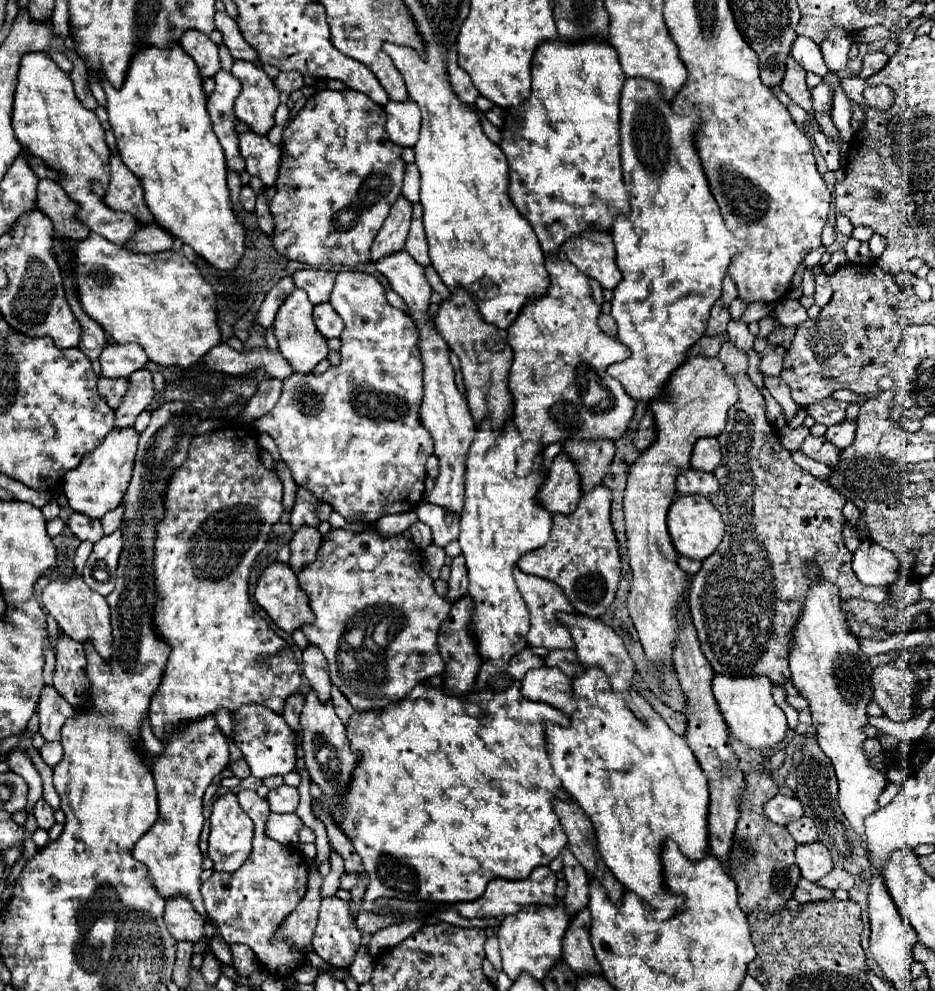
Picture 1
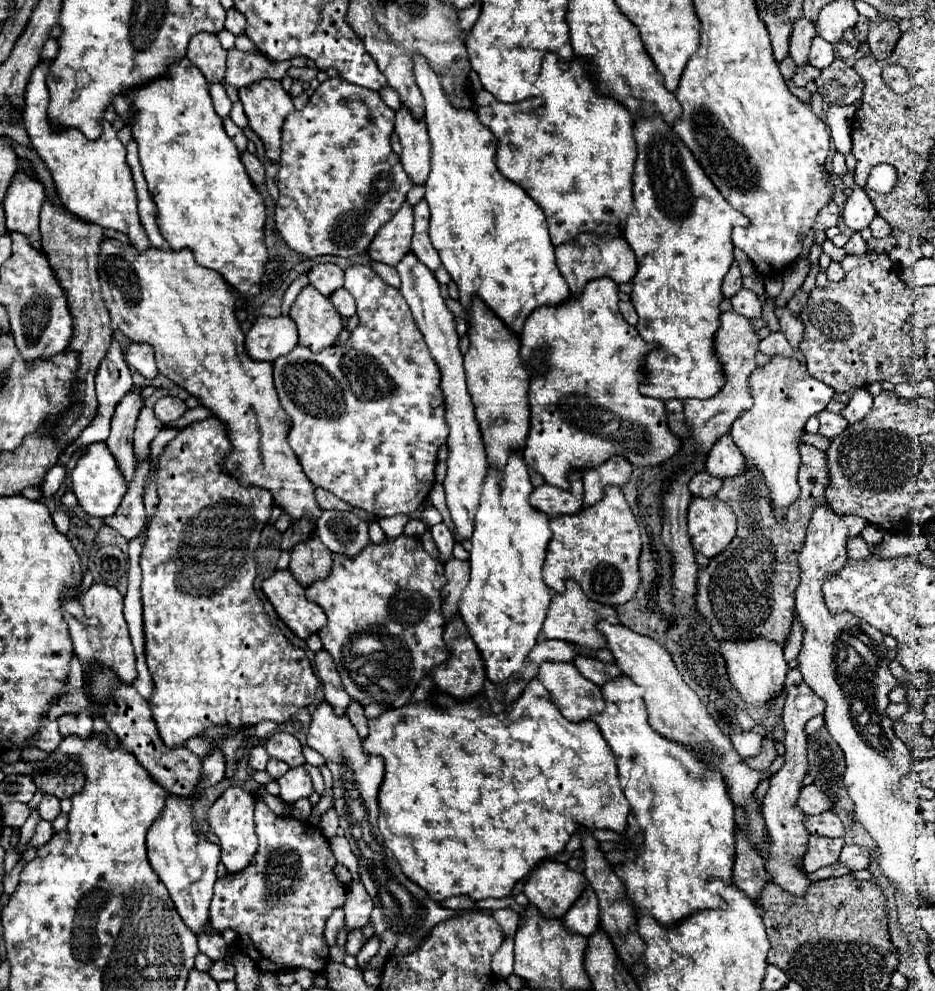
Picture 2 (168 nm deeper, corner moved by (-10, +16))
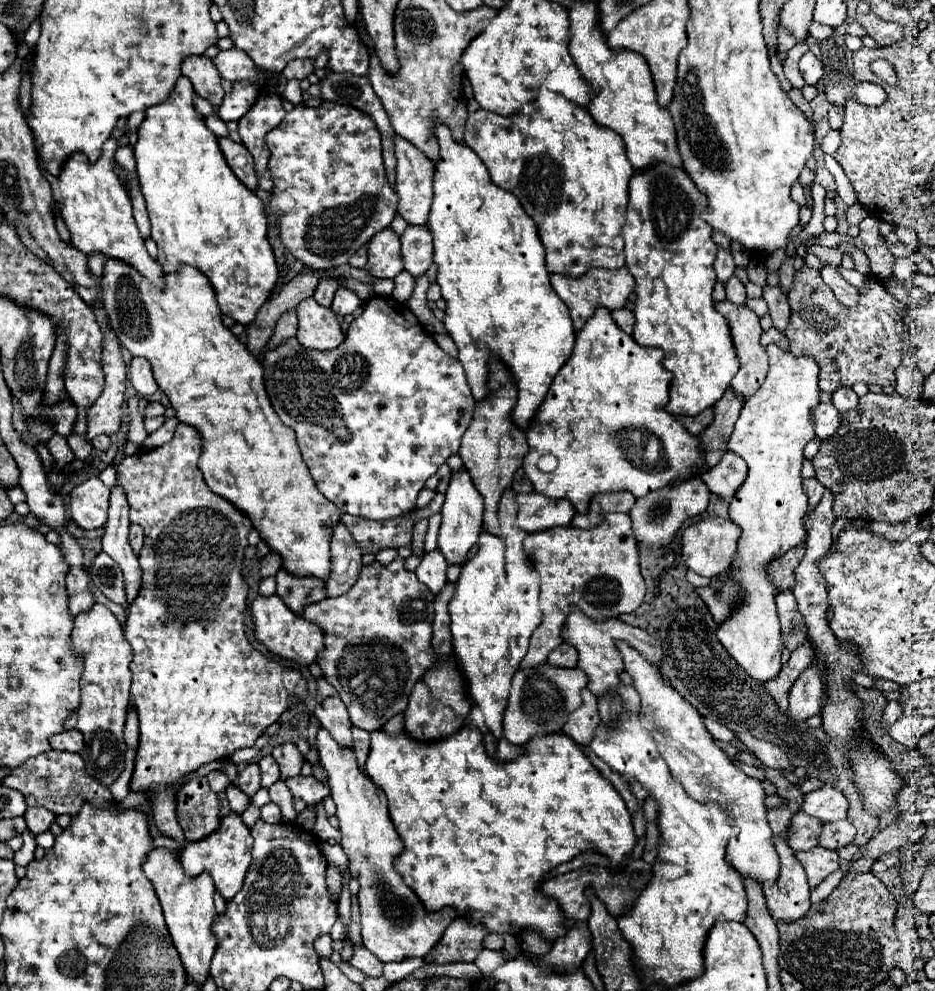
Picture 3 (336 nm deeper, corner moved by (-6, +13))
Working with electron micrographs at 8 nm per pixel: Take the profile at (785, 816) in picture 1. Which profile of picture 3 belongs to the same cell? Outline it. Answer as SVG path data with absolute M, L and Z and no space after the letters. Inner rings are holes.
M824 785L818 791L812 791L804 797L804 805L802 809L812 815L818 817L824 823L830 821L838 821L838 819L846 819L848 813L848 799L844 797L844 793L836 787Z

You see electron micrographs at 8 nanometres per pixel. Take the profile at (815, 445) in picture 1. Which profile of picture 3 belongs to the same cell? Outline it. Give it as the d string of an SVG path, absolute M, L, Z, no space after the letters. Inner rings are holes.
M820 403L814 413L814 431L818 439L826 439L828 435L834 435L836 429L840 427L840 419L842 415L838 413L838 409L832 403Z

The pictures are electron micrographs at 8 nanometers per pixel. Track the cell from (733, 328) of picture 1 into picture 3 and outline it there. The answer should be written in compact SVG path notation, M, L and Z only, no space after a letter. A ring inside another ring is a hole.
M732 275L726 281L726 299L732 303L738 303L738 305L744 305L744 301L746 301L746 289L736 275Z

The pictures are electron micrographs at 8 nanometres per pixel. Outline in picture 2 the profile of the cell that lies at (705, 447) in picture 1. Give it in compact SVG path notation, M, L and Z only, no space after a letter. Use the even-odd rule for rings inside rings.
M728 434L718 438L718 442L708 452L706 470L712 476L728 478L728 476L736 476L738 472L742 472L742 466L744 466L744 456L740 448L734 444L734 440L730 440Z

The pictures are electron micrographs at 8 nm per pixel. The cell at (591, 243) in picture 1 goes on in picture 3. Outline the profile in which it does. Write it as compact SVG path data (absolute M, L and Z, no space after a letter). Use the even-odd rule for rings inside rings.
M622 267L618 271L592 269L590 273L586 273L584 277L578 277L578 279L568 279L564 275L550 275L550 283L552 283L554 291L558 293L558 297L568 305L572 325L574 325L576 333L584 327L584 323L594 315L594 311L598 307L606 307L608 311L622 309L626 305L626 301L628 301L628 295L634 289L634 279L632 279L632 275L630 275L630 271L626 267Z

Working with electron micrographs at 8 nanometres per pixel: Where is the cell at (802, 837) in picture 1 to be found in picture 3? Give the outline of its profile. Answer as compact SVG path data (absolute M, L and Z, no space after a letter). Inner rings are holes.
M834 821L834 823L826 823L822 829L822 837L820 837L820 845L832 851L838 851L846 845L850 845L856 837L856 829L852 823L848 821Z

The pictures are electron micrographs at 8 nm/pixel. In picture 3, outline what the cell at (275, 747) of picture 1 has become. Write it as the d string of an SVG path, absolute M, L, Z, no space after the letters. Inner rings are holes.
M284 743L284 745L274 747L272 757L276 759L276 763L280 767L280 779L282 781L296 777L302 769L302 763L304 763L304 755L298 751L298 747L294 743Z

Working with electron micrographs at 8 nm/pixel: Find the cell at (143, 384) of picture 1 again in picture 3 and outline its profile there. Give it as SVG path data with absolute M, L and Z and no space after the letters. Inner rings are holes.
M116 485L110 493L110 509L108 521L104 525L106 533L102 537L102 551L108 553L122 569L124 583L126 583L126 601L132 603L142 585L142 569L138 557L132 553L128 543L128 505L124 491Z

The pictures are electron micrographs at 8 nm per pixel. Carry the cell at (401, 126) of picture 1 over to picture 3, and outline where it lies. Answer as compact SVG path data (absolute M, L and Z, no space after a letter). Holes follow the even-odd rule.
M394 137L396 147L396 193L398 193L398 215L404 217L404 221L408 225L428 225L428 213L430 213L430 203L434 197L432 191L432 175L434 175L434 165L430 159L426 159L426 155L422 151L418 151L412 143L406 143L406 139L402 137Z

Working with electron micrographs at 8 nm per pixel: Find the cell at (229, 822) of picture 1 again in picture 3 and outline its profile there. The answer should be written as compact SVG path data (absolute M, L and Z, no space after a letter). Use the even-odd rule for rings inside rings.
M230 813L228 817L224 817L218 831L214 831L210 837L196 843L188 843L180 857L186 877L196 877L202 871L208 871L214 881L216 891L226 901L230 901L242 889L250 861L252 861L252 835L250 835L250 829L242 823L240 815L236 813Z

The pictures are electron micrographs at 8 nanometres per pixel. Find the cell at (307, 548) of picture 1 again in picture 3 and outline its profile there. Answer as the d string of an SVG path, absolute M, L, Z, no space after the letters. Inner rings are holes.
M282 569L278 571L276 581L278 581L276 593L286 603L286 607L290 607L290 611L294 611L296 615L302 615L302 609L306 605L318 603L326 597L326 585L322 585L322 581L318 579L290 577L290 573Z

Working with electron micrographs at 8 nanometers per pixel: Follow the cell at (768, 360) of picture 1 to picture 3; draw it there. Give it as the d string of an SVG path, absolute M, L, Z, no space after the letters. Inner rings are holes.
M766 285L762 289L762 299L768 303L768 313L772 317L772 323L778 331L784 331L790 321L790 307L788 297L780 289L780 285Z

